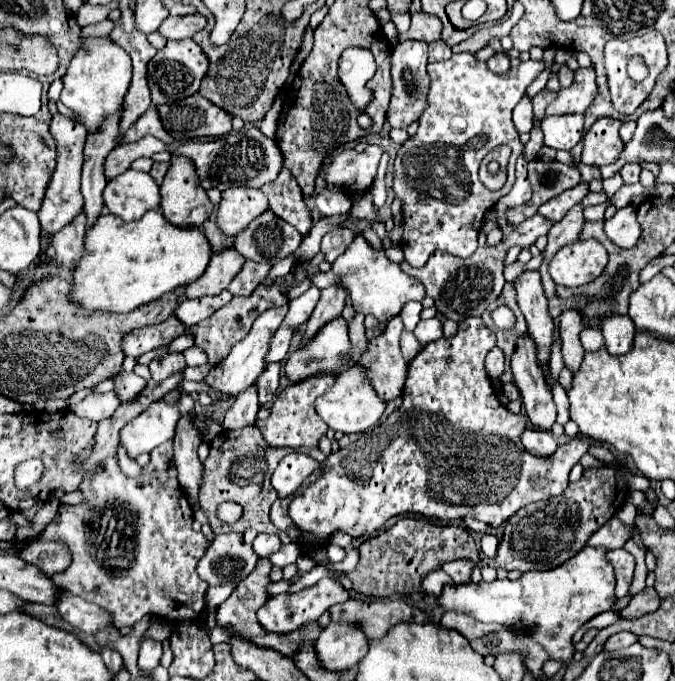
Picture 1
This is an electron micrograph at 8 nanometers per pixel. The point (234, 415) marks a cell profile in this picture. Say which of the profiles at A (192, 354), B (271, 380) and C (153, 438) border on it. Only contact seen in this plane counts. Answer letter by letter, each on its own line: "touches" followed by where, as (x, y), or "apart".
A: apart
B: touches (256, 393)
C: apart

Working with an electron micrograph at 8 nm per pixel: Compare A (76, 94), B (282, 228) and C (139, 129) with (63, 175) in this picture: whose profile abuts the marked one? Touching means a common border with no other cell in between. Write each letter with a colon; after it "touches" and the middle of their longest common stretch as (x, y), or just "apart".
A: touches (83, 128)
B: apart
C: apart

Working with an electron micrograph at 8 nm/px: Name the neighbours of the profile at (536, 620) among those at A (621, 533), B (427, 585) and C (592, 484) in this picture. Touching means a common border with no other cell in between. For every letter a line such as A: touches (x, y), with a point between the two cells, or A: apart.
A: touches (596, 547)
B: touches (443, 586)
C: touches (558, 565)

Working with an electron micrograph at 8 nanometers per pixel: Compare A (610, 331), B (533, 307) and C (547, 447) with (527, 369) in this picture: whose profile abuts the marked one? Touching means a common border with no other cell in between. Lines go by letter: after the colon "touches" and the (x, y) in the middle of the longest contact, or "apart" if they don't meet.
A: apart
B: touches (538, 359)
C: touches (540, 428)

